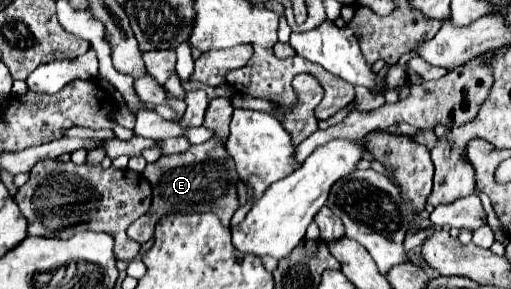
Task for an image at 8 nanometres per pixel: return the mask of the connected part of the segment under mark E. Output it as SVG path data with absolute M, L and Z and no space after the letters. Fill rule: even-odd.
M218 137L210 139L202 145L192 145L184 153L164 155L156 163L146 165L142 175L152 183L154 195L152 195L152 207L148 209L146 217L128 227L127 235L130 235L138 243L146 243L152 237L154 225L164 215L212 211L220 217L222 225L228 227L234 211L240 205L238 203L238 191L236 191L240 175L236 171L232 157L226 151L226 141L218 139Z

